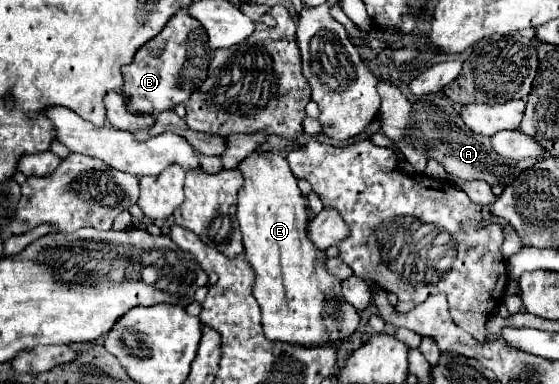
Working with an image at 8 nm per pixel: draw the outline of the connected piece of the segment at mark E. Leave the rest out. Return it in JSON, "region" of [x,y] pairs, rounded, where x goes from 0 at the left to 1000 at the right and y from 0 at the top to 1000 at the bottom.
{"region":[[[456,393],[445,398],[435,419],[428,419],[424,440],[431,445],[438,477],[428,497],[428,529],[424,529],[424,570],[435,612],[438,638],[438,674],[456,701],[456,747],[453,773],[460,779],[467,799],[467,846],[470,867],[485,888],[513,888],[513,893],[535,893],[535,898],[571,898],[585,888],[610,888],[614,878],[624,878],[639,862],[642,846],[642,815],[621,794],[610,779],[599,779],[596,747],[606,742],[606,727],[589,716],[578,695],[581,659],[567,654],[560,633],[549,622],[549,518],[542,518],[531,461],[521,451],[517,424],[510,409]]]}

